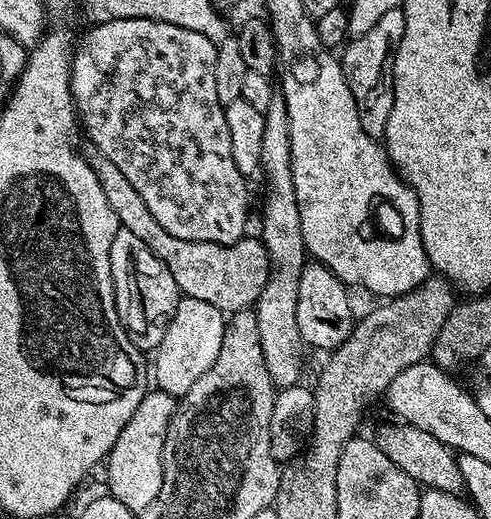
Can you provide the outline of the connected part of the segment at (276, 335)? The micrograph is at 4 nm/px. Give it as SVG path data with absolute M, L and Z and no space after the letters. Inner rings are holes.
M276 97L264 112L264 150L260 152L262 158L261 174L266 175L270 185L266 199L266 216L262 219L262 232L260 238L266 251L270 255L270 280L260 289L258 302L252 310L256 317L256 325L260 325L260 349L264 349L264 363L268 365L268 373L277 388L295 386L302 375L302 359L298 350L304 347L302 334L296 321L296 301L298 300L298 282L308 262L308 252L304 245L304 237L300 229L300 211L296 205L296 189L292 185L292 141L290 140L290 117L286 102L281 97Z

